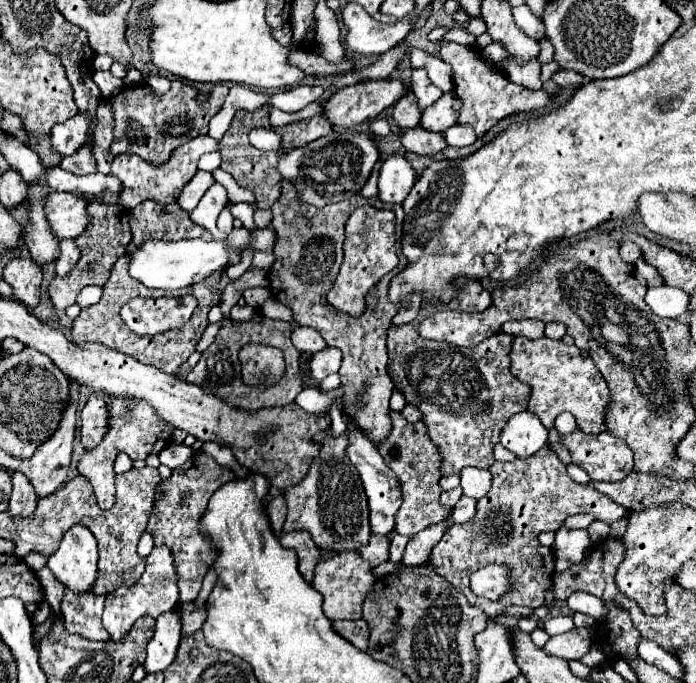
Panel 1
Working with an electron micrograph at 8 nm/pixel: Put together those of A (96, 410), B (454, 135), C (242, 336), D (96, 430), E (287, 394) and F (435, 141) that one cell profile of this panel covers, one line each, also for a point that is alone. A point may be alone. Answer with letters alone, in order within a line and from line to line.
A D
B
C E
F

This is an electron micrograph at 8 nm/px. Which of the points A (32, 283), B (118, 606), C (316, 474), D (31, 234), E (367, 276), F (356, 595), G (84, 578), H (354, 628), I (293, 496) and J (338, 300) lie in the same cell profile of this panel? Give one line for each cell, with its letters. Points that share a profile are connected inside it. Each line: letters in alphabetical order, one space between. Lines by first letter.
A
B
C I
D
E J
F
G
H

